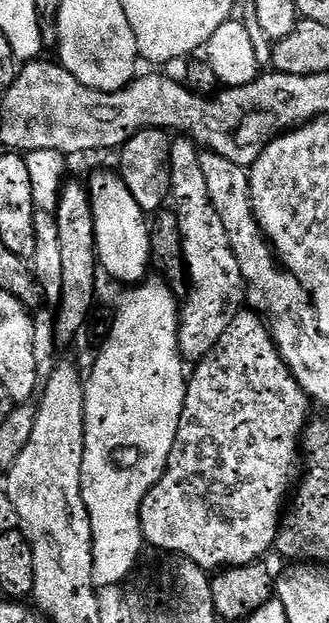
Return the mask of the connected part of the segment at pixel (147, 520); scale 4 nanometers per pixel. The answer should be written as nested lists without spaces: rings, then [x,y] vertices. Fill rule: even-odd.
[[[243,311],[232,319],[232,327],[224,331],[220,343],[216,343],[213,353],[202,358],[193,366],[186,382],[186,398],[184,411],[180,415],[180,427],[176,431],[176,443],[172,443],[172,455],[168,459],[162,478],[148,491],[144,503],[140,507],[140,527],[142,540],[154,549],[163,549],[166,553],[178,553],[179,558],[194,561],[207,571],[225,571],[236,565],[253,565],[266,552],[274,549],[274,540],[278,534],[278,526],[284,516],[284,506],[292,493],[296,474],[300,469],[300,446],[303,444],[303,433],[311,420],[312,402],[300,383],[290,373],[290,368],[279,355],[276,343],[270,338],[270,329],[266,322],[253,311]]]

